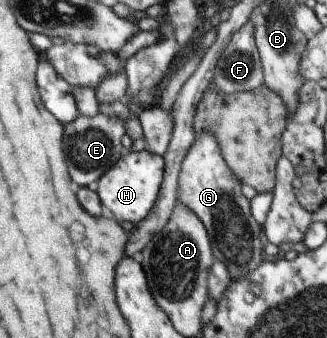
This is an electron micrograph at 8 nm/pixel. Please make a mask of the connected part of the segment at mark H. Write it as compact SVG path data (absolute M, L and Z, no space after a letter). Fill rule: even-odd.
M148 150L128 152L98 181L96 194L116 222L137 225L154 209L165 182L165 159Z

